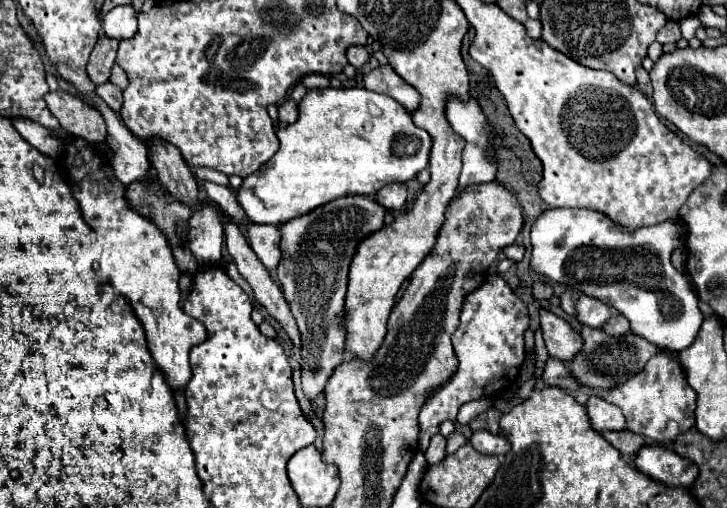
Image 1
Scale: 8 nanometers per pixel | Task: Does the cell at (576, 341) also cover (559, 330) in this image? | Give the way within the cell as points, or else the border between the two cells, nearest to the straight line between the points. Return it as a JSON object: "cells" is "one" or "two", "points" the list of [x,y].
{"cells":"one","points":[[565,338]]}

